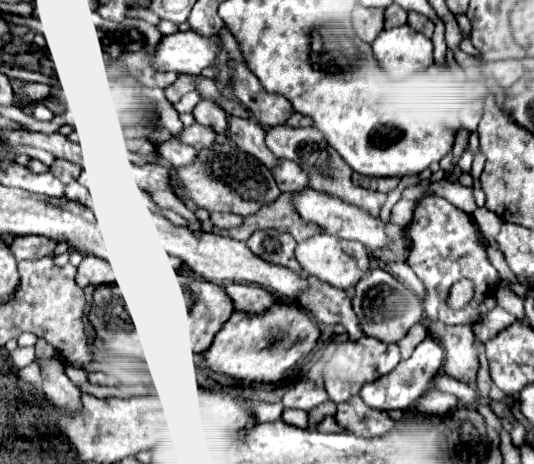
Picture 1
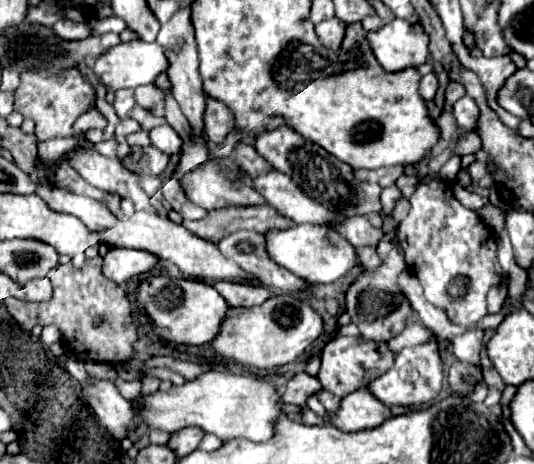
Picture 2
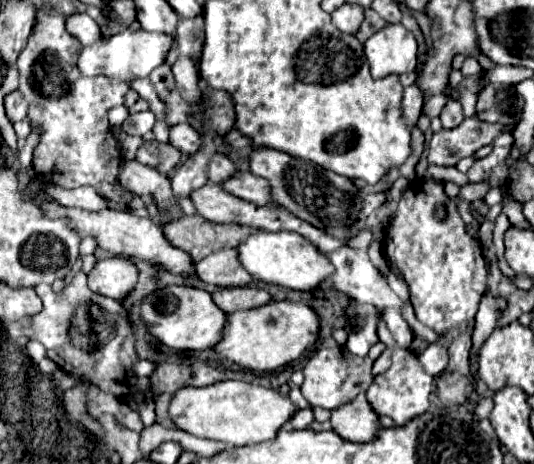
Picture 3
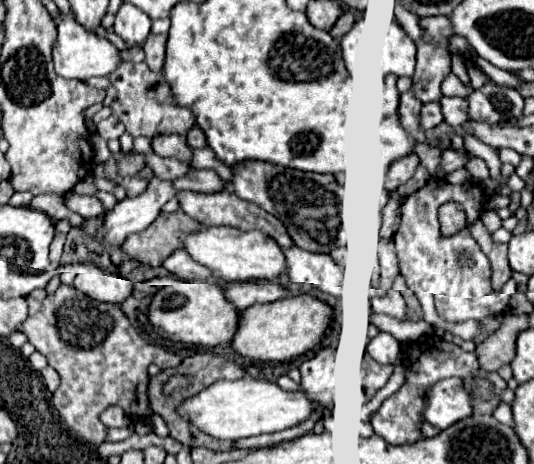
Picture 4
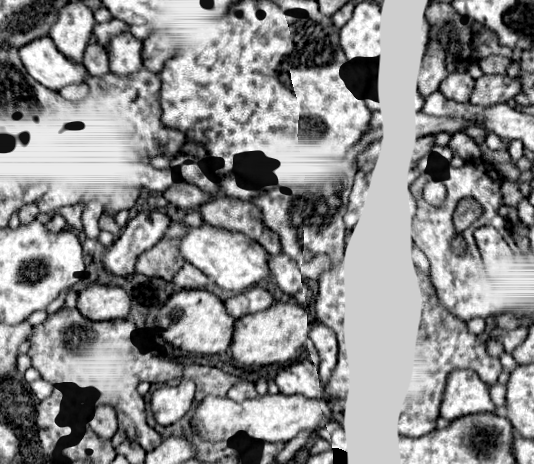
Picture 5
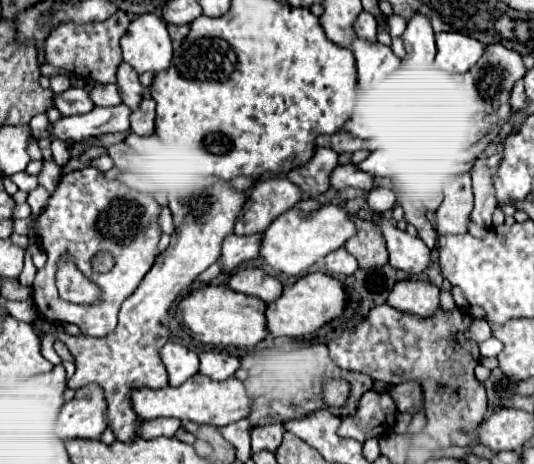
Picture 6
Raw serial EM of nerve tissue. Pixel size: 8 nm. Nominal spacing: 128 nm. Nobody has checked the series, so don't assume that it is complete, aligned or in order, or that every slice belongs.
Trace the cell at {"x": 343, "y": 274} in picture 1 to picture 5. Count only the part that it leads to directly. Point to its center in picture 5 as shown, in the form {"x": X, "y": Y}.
{"x": 235, "y": 264}

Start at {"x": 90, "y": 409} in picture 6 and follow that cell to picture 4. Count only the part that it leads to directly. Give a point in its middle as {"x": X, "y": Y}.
{"x": 449, "y": 403}

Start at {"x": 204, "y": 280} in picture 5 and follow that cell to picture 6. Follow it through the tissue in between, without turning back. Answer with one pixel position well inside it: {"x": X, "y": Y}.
{"x": 339, "y": 263}

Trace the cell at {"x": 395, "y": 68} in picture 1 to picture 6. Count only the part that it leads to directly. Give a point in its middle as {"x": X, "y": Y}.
{"x": 146, "y": 47}

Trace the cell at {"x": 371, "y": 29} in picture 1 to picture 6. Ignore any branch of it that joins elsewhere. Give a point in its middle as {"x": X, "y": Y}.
{"x": 183, "y": 9}

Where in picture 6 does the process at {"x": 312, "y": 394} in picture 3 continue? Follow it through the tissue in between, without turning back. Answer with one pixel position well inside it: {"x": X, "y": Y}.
{"x": 214, "y": 365}

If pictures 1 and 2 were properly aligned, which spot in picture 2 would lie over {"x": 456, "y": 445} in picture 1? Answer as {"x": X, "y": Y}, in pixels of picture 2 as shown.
{"x": 457, "y": 439}

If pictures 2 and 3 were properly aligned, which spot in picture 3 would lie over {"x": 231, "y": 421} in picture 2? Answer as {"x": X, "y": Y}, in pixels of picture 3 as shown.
{"x": 217, "y": 430}

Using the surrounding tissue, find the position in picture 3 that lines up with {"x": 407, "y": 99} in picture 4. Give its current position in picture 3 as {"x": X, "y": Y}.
{"x": 404, "y": 98}

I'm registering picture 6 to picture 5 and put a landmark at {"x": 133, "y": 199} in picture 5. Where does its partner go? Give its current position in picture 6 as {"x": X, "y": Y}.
{"x": 383, "y": 186}

